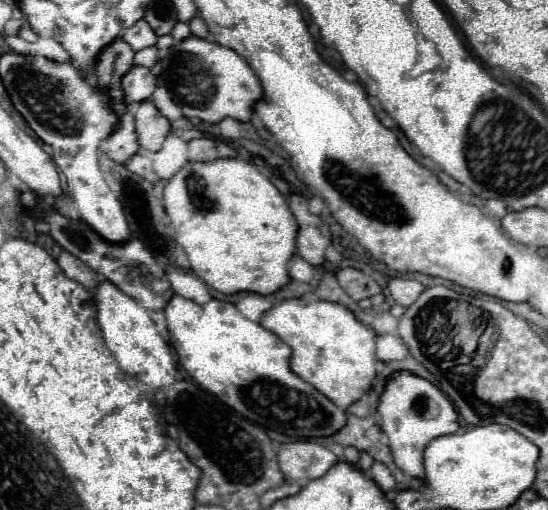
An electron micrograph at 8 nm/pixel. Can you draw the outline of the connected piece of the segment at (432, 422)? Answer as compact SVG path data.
M408 370L394 372L388 378L384 392L380 394L376 412L380 418L380 428L388 436L388 446L392 450L396 466L412 478L424 476L422 452L426 444L438 436L454 434L460 428L458 412L448 397L444 396L432 382Z

